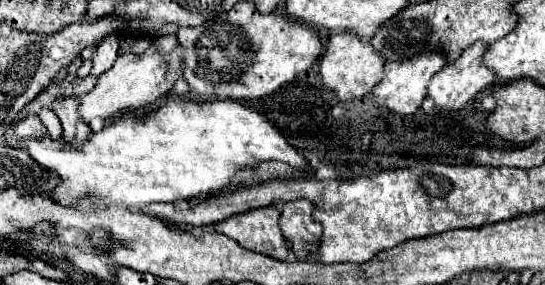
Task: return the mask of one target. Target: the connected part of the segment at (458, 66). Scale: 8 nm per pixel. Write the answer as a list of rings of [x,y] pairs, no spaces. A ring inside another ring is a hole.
[[[471,44],[471,48],[463,50],[463,56],[459,56],[459,60],[443,66],[431,80],[429,80],[429,88],[427,88],[427,96],[435,102],[437,110],[461,110],[469,100],[473,100],[483,88],[487,88],[495,76],[491,70],[487,70],[481,64],[481,56],[487,50],[487,44]]]

